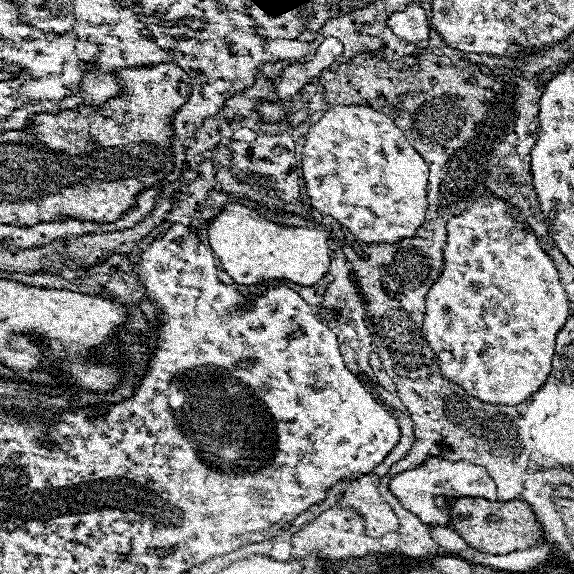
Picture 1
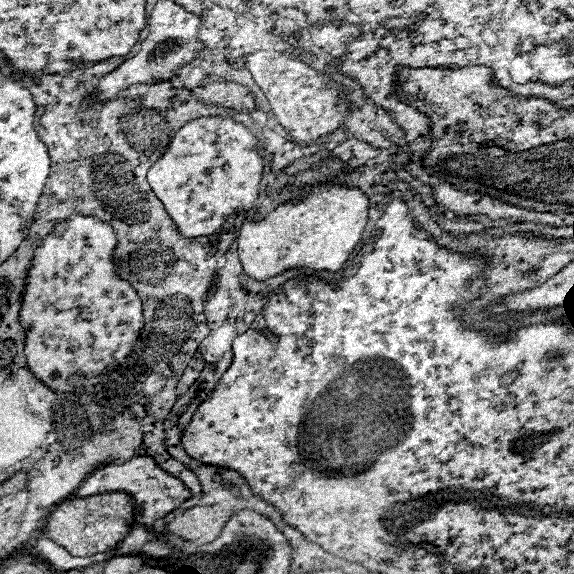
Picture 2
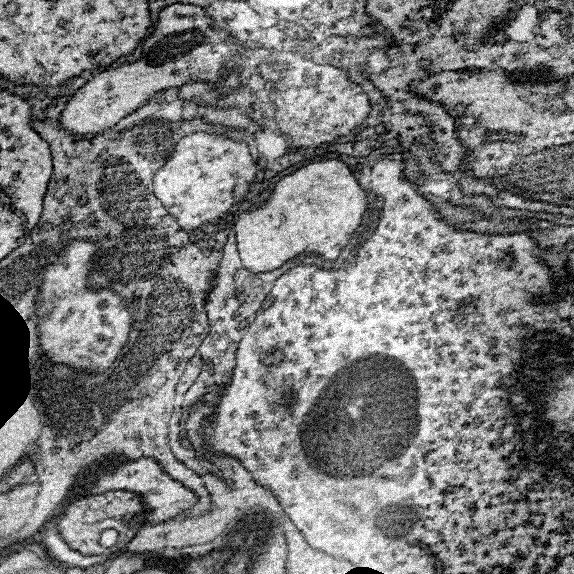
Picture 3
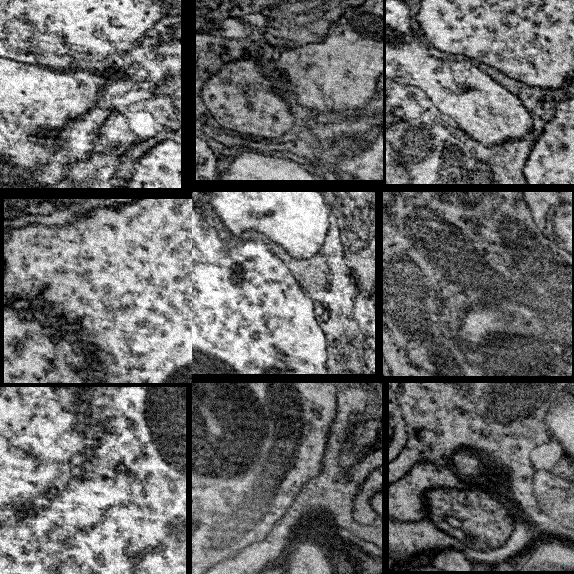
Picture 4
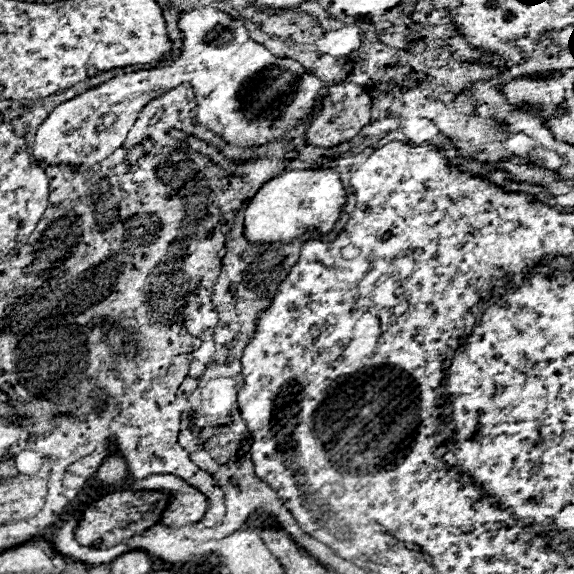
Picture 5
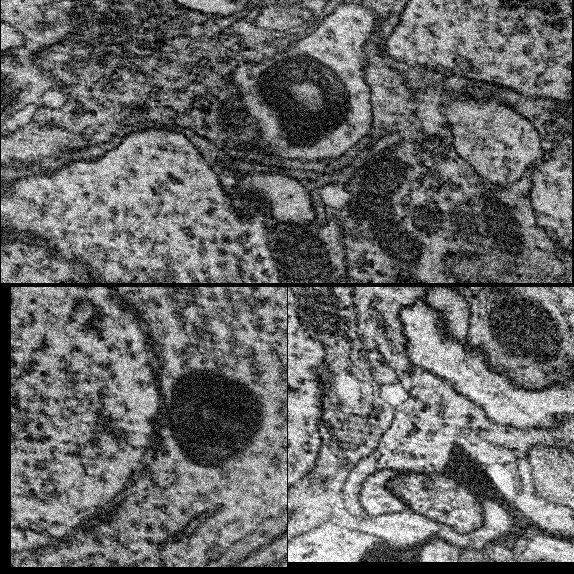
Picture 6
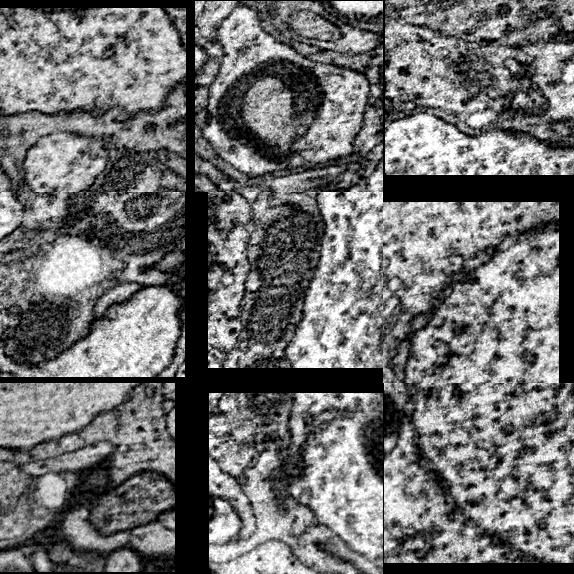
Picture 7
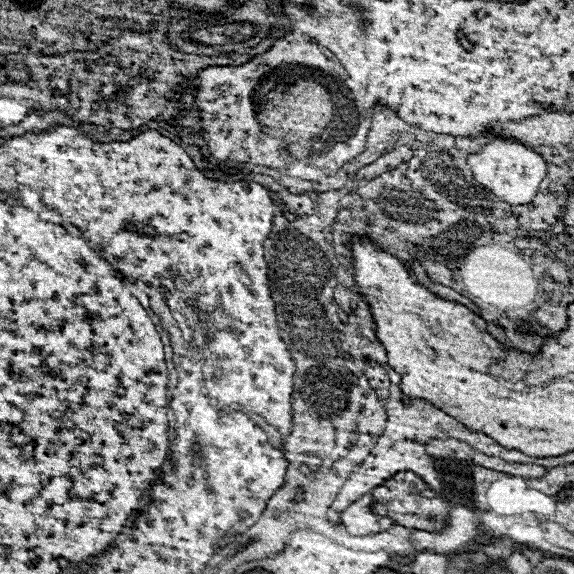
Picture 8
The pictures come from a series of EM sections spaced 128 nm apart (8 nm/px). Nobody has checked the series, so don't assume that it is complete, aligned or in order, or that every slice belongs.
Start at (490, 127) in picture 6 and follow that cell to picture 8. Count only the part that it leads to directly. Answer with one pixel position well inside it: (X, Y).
(512, 172)

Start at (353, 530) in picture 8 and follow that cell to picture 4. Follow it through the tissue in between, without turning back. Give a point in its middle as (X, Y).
(404, 500)

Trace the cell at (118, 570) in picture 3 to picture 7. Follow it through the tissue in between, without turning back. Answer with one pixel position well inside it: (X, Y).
(124, 564)

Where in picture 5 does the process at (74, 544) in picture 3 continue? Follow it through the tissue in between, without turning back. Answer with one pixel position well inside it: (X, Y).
(104, 524)

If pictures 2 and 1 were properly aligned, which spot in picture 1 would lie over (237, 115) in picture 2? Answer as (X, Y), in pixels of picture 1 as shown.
(336, 115)

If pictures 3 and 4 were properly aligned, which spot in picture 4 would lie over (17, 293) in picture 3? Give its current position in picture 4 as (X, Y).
(554, 286)

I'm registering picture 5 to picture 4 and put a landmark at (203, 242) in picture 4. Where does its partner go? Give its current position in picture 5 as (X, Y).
(362, 252)

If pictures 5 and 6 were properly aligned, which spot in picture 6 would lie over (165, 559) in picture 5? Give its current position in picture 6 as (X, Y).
(409, 546)

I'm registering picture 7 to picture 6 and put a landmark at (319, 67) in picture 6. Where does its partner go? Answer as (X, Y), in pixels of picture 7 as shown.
(255, 72)

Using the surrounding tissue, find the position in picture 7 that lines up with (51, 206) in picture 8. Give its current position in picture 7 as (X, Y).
(506, 216)

